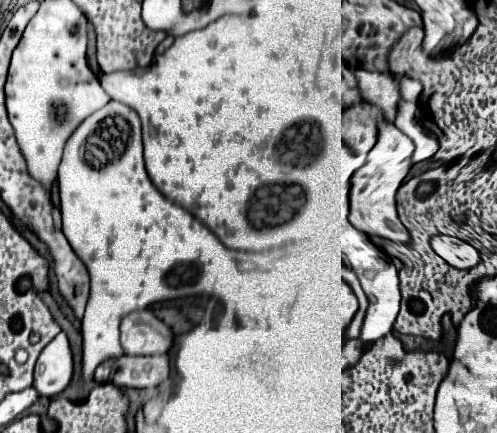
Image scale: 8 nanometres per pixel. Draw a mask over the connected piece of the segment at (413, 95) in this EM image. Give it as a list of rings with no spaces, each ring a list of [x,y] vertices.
[[[396,75],[394,77],[398,79],[398,85],[400,85],[401,95],[404,99],[413,101],[417,99],[422,92],[422,83],[418,79],[412,79],[408,75]]]

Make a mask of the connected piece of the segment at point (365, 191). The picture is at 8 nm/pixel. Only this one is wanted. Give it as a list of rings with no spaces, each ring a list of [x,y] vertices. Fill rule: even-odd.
[[[388,119],[378,123],[378,143],[368,153],[366,163],[352,175],[352,189],[350,189],[350,223],[364,235],[370,233],[398,243],[410,241],[410,235],[406,233],[406,229],[398,219],[394,195],[412,167],[412,153],[414,153],[414,141],[408,135],[404,135]]]

